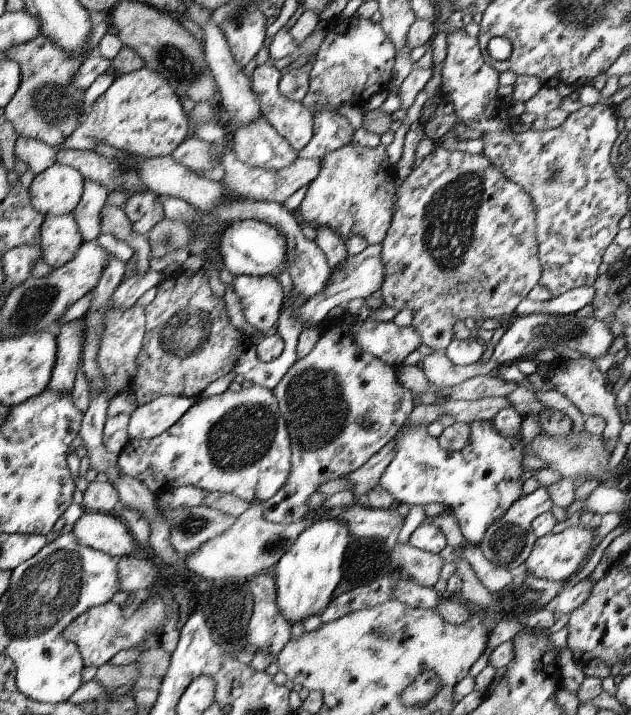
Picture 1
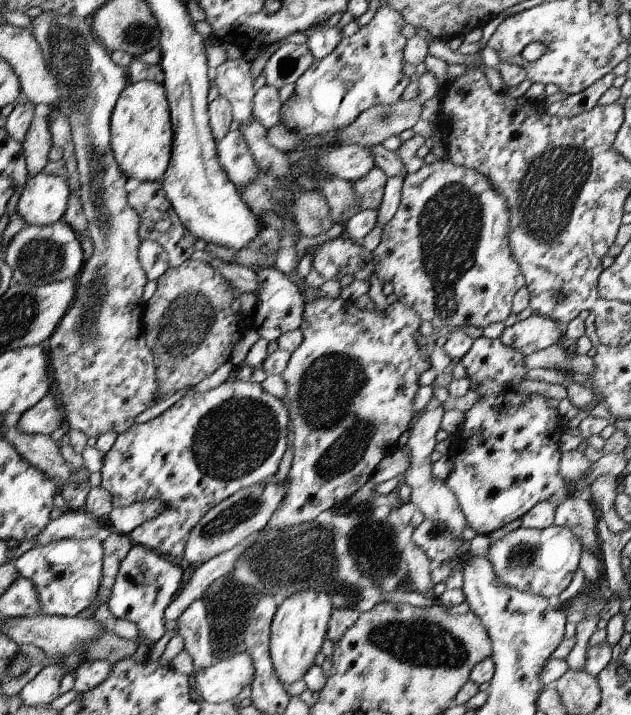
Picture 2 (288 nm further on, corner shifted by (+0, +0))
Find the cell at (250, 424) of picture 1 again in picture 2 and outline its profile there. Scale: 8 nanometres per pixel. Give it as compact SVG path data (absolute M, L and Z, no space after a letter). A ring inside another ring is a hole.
M233 380L209 392L185 396L153 420L145 424L133 424L127 432L117 436L99 470L101 488L111 494L113 508L127 508L137 502L163 502L165 506L159 516L137 526L129 534L133 546L155 550L161 556L183 556L191 530L211 508L233 496L237 490L261 484L277 472L279 460L285 452L287 422L289 418L283 402L263 390L261 384Z

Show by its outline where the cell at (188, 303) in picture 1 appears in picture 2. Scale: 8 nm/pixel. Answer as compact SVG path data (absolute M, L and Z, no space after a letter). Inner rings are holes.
M185 260L175 268L167 268L157 278L157 288L153 296L145 302L145 312L141 316L143 336L147 342L147 350L151 350L153 354L153 366L159 380L157 402L173 396L177 390L185 386L195 388L201 380L209 378L221 364L231 360L231 350L243 336L243 332L239 330L241 316L231 312L231 302L235 296L237 294L231 282L227 282L227 278L219 270L215 270L211 264L199 262L199 260Z

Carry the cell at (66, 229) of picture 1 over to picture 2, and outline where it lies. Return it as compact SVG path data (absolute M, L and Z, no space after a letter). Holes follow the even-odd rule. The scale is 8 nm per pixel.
M63 220L53 222L49 226L23 226L7 244L3 260L11 266L13 278L11 284L33 284L33 286L47 286L53 282L75 280L83 262L83 250L77 240L77 232Z

